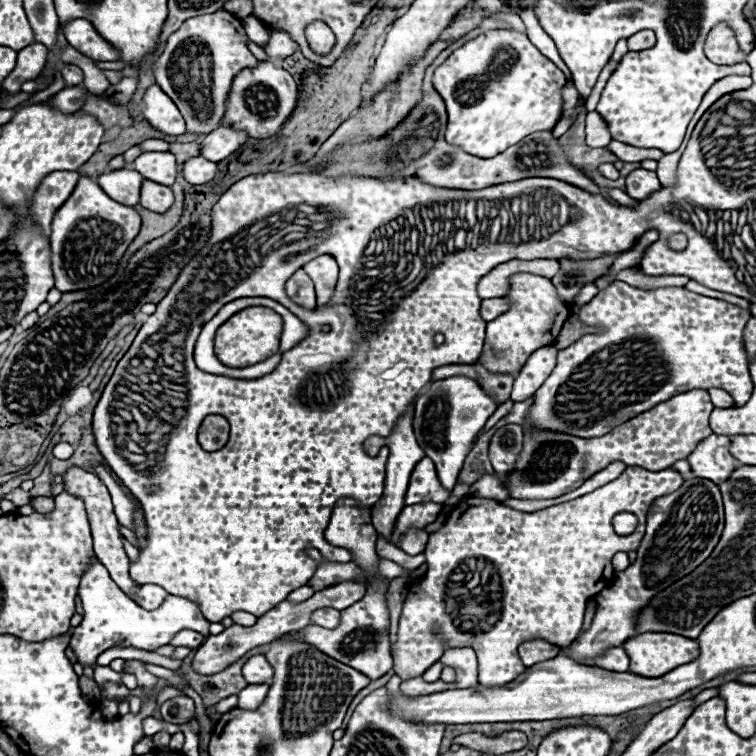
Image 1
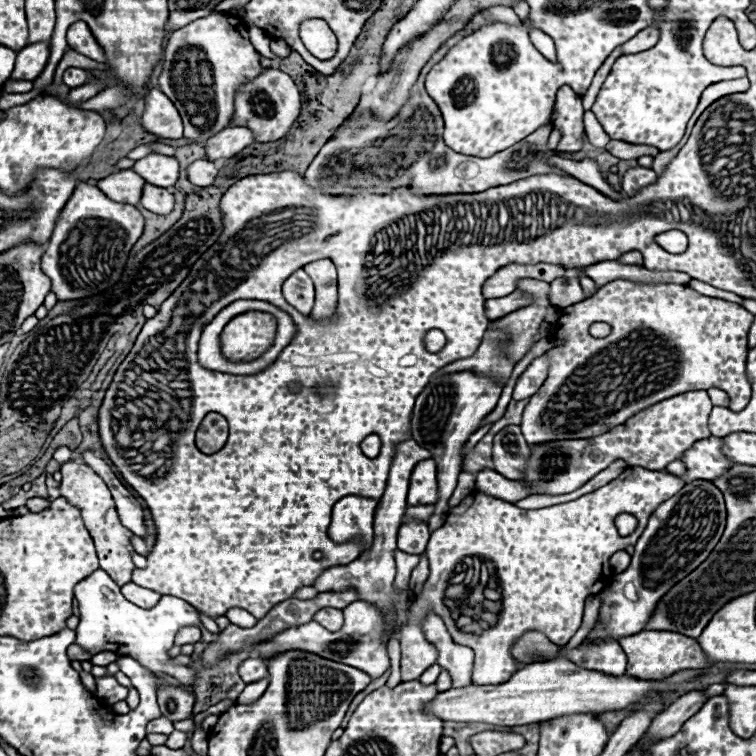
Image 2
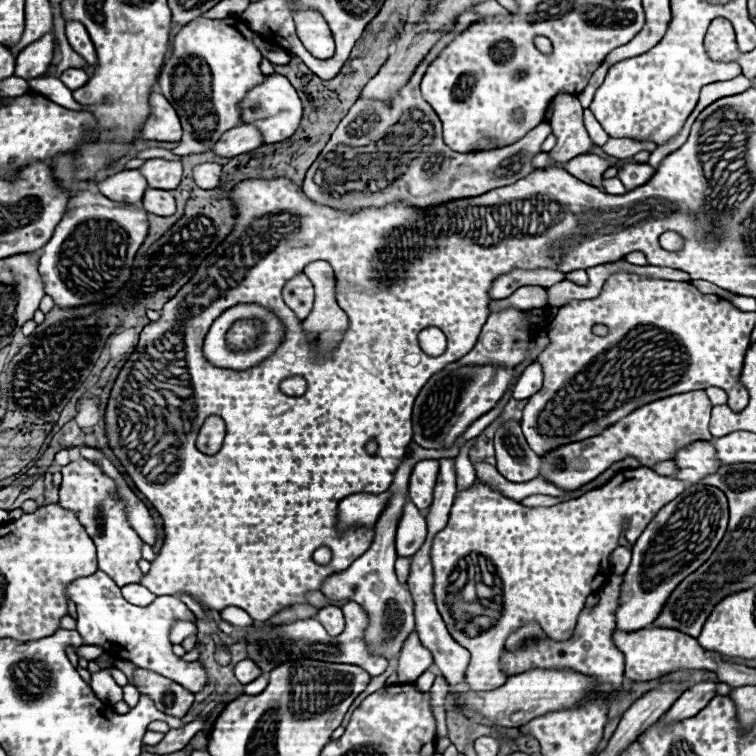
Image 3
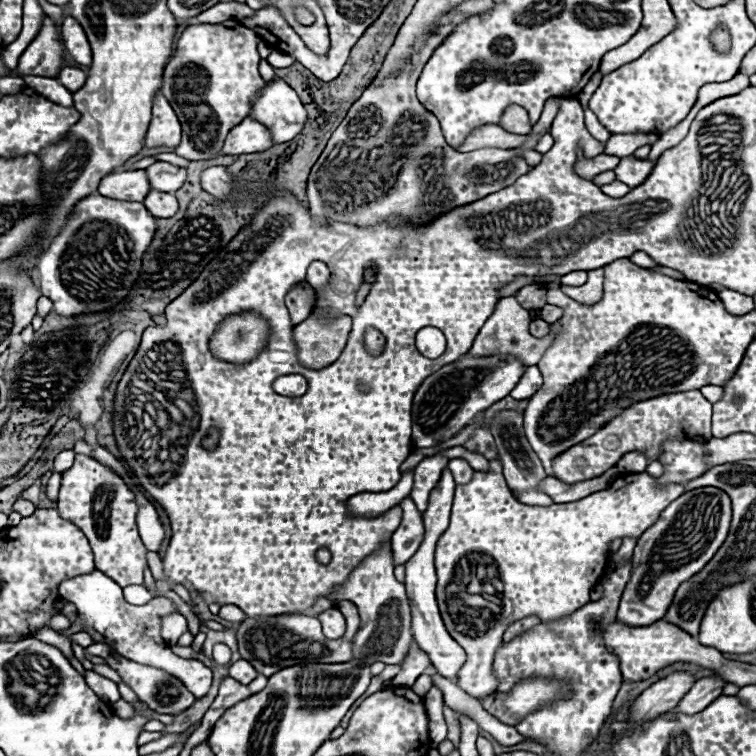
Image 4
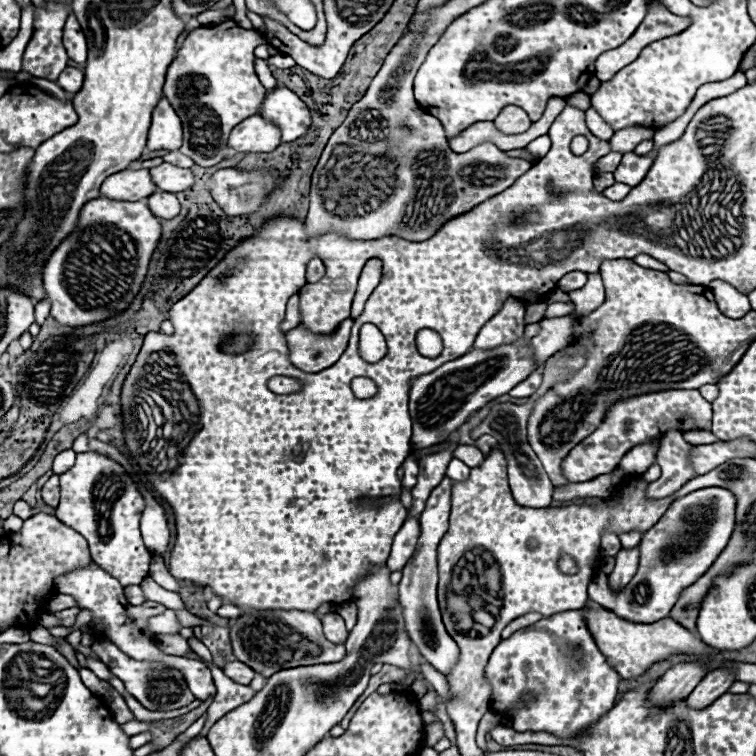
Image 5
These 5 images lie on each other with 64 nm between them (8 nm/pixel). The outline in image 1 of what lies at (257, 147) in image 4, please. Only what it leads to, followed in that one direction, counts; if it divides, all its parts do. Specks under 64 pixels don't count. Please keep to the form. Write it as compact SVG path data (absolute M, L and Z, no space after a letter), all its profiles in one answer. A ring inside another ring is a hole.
M216 128L210 134L206 134L204 140L200 142L200 156L212 162L220 162L228 158L232 152L236 152L246 140L248 140L248 134L242 130Z

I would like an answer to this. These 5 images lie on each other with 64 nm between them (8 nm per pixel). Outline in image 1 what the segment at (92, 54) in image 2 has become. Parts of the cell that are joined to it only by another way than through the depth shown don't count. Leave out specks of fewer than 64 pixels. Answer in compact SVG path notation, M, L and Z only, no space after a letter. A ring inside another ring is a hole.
M86 18L68 20L64 24L64 36L76 50L90 56L92 60L114 62L120 58L120 50L112 46L108 40L104 40L92 26L92 22L88 22Z

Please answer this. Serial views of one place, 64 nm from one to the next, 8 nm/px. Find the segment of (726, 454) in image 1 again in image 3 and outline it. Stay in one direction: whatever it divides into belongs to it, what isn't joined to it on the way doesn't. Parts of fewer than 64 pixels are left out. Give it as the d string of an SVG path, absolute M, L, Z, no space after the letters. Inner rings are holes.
M692 442L690 446L678 450L674 462L678 464L678 480L684 482L698 482L710 474L716 474L720 466L724 466L718 458L716 458L716 448L712 446L712 442Z

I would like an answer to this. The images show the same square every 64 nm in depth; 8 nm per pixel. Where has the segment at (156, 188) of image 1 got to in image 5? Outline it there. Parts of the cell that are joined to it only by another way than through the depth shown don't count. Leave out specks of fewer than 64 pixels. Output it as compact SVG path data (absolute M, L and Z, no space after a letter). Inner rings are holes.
M156 190L154 194L148 196L148 208L152 210L154 216L172 220L180 212L180 202L176 200L176 194L164 194L164 192Z

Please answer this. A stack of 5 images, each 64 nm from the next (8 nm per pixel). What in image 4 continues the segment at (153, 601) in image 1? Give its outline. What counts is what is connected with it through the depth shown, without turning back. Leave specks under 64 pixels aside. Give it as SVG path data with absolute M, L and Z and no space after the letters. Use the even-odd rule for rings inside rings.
M132 584L132 586L126 586L124 588L124 598L128 602L132 602L132 604L146 604L154 596L152 596L152 592L144 584Z

